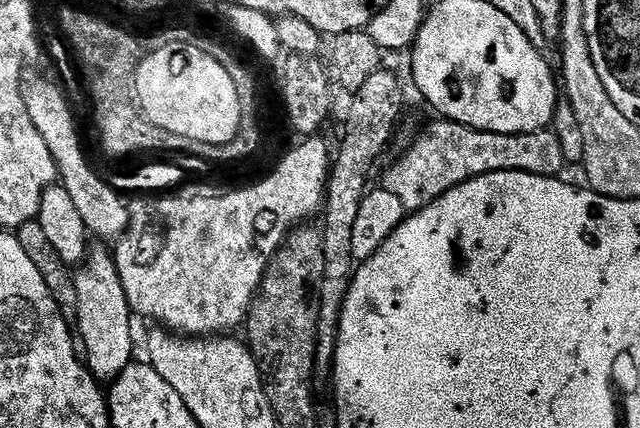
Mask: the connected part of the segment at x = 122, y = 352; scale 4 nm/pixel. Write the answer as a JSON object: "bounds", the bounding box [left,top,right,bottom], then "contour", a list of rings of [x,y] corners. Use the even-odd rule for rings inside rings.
{"bounds":[74,251,134,381],"contour":[[[95,251],[85,258],[74,275],[78,293],[78,313],[74,327],[78,332],[79,342],[86,345],[86,366],[92,376],[98,381],[111,381],[117,379],[128,368],[128,364],[133,362],[134,312],[126,301],[126,293],[122,289],[115,258],[109,252],[107,255],[104,251]]]}

